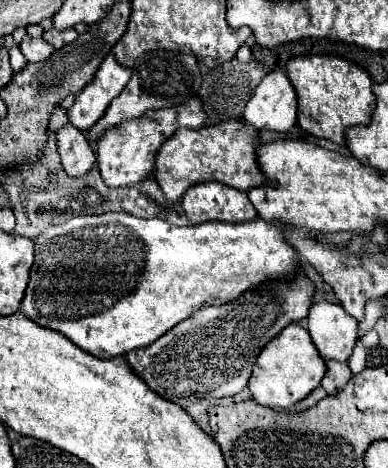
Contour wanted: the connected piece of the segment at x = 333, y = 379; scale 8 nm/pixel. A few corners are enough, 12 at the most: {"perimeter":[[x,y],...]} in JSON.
{"perimeter":[[329,360],[321,386],[327,394],[349,382],[351,370],[345,362]]}

